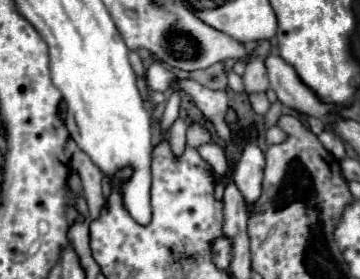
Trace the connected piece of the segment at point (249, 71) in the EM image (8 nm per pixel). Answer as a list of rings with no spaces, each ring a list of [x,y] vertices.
[[[260,41],[258,47],[254,49],[252,61],[246,65],[244,73],[244,93],[264,93],[268,89],[268,77],[266,77],[266,67],[264,67],[264,57],[270,51],[268,41]]]

